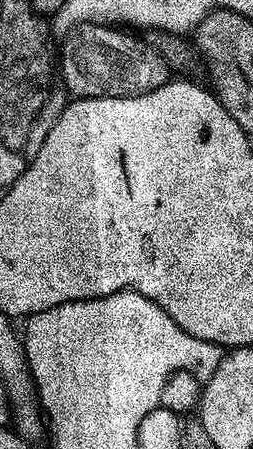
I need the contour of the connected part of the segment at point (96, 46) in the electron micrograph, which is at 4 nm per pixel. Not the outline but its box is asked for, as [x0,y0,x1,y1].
[60,22,172,98]

